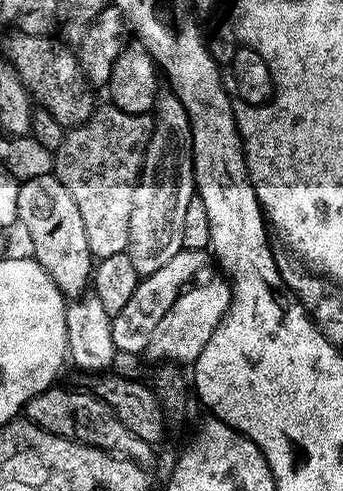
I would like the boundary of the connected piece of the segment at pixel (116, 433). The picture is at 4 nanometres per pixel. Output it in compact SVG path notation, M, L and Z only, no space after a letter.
M53 385L29 401L23 414L27 422L38 425L43 431L54 433L58 437L75 439L77 443L87 443L90 447L100 447L141 465L148 465L152 459L153 444L142 441L142 437L134 437L134 433L130 433L130 429L122 425L115 409L95 393L79 395L76 391L63 391L60 385Z

